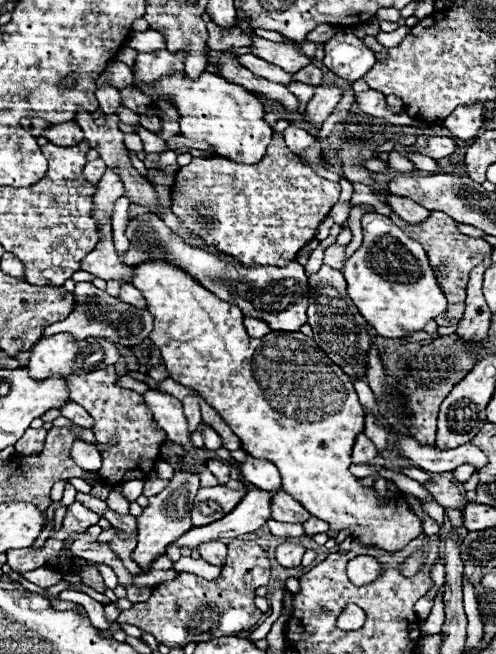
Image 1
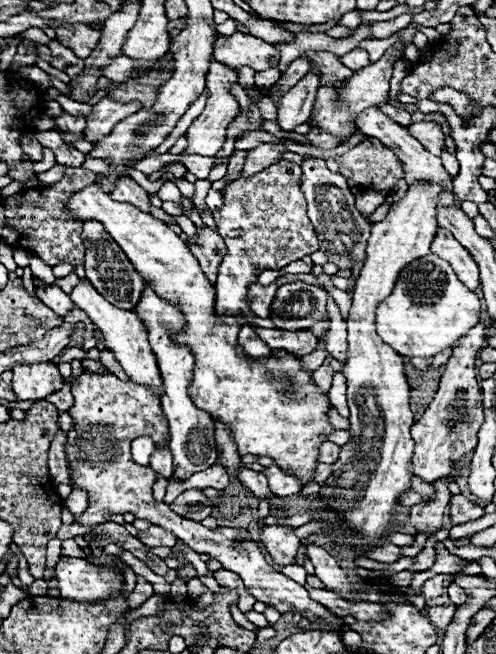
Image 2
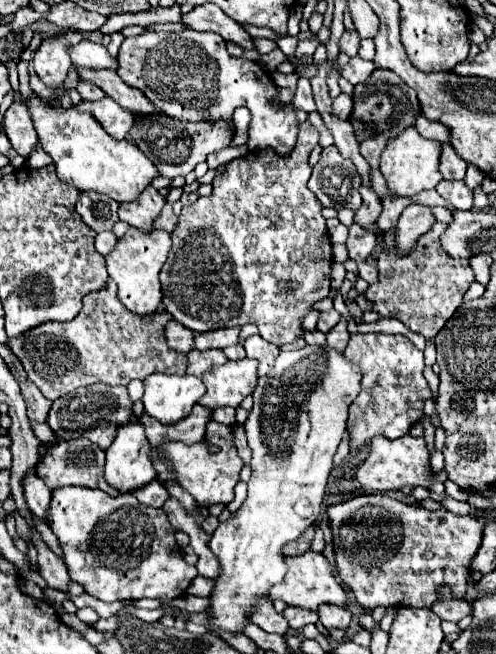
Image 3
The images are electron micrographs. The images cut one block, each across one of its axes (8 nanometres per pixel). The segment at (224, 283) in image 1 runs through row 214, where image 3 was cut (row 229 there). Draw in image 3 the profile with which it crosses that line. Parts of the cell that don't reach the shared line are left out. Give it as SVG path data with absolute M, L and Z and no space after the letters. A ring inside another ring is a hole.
M146 188L142 196L136 202L120 204L120 220L128 222L130 226L142 230L142 232L152 232L154 230L154 220L160 216L162 206L166 204L164 196L156 188Z

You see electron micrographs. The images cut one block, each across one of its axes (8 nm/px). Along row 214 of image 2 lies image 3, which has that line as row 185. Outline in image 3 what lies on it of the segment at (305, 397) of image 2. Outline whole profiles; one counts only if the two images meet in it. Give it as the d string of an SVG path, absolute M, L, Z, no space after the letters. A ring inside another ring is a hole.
M38 96L26 100L30 116L34 120L42 148L54 160L58 178L66 184L76 186L78 190L96 190L108 194L116 202L134 202L142 188L148 188L158 176L156 166L142 154L138 146L128 140L114 140L100 124L88 116L80 114L74 106L62 110L60 106L50 106Z

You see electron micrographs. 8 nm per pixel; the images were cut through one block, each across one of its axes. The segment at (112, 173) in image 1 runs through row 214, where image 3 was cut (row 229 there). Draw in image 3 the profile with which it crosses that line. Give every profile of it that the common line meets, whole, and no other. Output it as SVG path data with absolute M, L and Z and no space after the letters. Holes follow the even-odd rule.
M82 192L76 202L76 212L94 232L112 230L118 222L118 202L98 192Z

